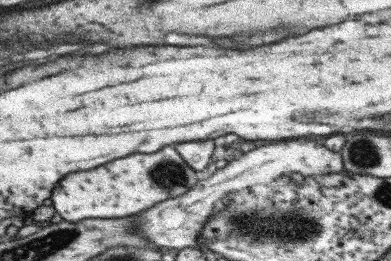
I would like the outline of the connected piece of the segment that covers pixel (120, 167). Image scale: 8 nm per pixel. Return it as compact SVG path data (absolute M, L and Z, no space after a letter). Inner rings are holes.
M163 147L161 151L151 155L127 155L91 171L77 171L65 175L65 179L57 183L51 195L51 205L65 221L73 223L89 217L129 217L153 207L153 203L177 197L193 188L198 182L195 172L173 147Z

